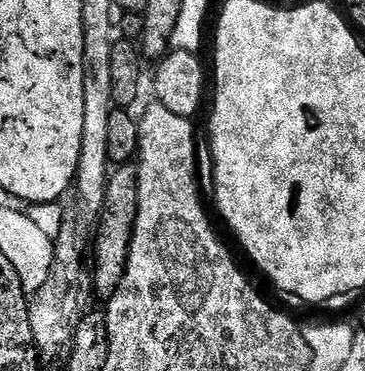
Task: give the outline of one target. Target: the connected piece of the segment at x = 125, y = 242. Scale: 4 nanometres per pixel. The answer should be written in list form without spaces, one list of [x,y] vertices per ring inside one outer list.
[[[133,162],[123,163],[115,166],[109,172],[109,179],[106,182],[106,192],[104,193],[104,203],[102,213],[97,219],[96,229],[98,232],[94,235],[94,267],[92,263],[92,291],[102,298],[102,301],[108,301],[116,293],[120,281],[126,272],[128,265],[128,253],[132,245],[134,236],[134,226],[136,225],[136,213],[138,212],[138,168]]]

